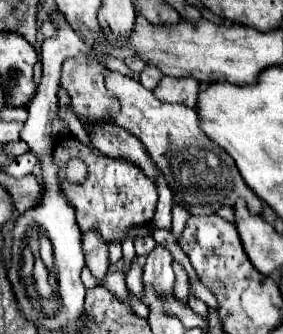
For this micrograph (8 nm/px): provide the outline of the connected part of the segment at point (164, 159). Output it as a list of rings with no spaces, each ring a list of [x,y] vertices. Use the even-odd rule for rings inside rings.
[[[106,70],[106,88],[122,104],[120,114],[116,114],[116,124],[144,142],[150,158],[156,162],[156,166],[160,166],[160,170],[164,170],[168,188],[176,196],[174,204],[182,204],[194,216],[208,216],[218,212],[222,206],[234,206],[238,198],[244,198],[248,210],[256,216],[262,216],[262,202],[240,178],[232,158],[204,134],[194,108],[160,102],[138,80],[110,70]],[[208,152],[214,152],[222,164],[206,164]]]

